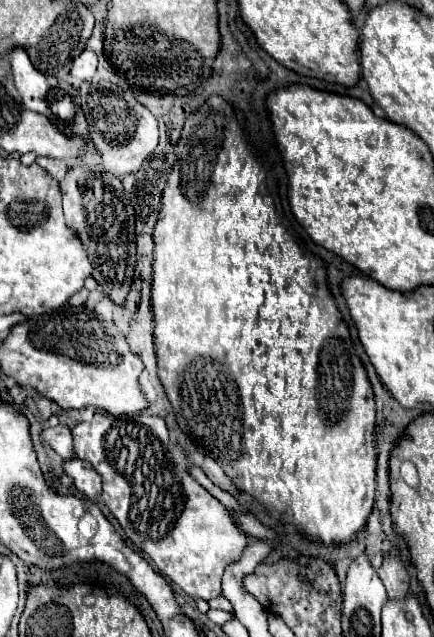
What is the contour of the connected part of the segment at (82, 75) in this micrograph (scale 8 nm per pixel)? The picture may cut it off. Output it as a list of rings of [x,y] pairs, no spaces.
[[[84,49],[72,63],[72,69],[70,69],[70,75],[76,77],[78,81],[86,81],[86,79],[92,79],[94,73],[96,73],[96,67],[98,67],[98,57],[92,49]]]

